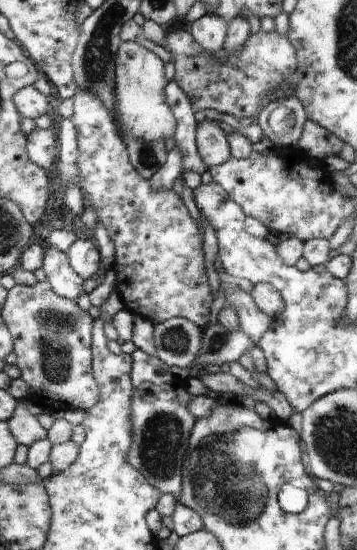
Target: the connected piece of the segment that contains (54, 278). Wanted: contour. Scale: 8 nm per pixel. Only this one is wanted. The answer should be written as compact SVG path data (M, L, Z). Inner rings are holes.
M48 248L43 254L42 268L54 292L62 298L76 301L84 293L84 279L74 272L67 253L56 248Z

